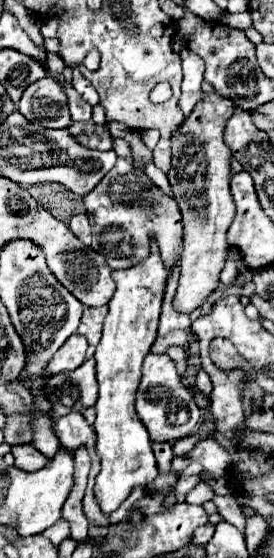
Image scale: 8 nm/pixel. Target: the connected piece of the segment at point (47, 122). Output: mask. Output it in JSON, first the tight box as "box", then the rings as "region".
{"box":[19,77,73,129],"region":[[[43,77],[25,89],[19,101],[19,111],[27,121],[51,129],[63,129],[73,123],[63,87],[51,77]]]}

